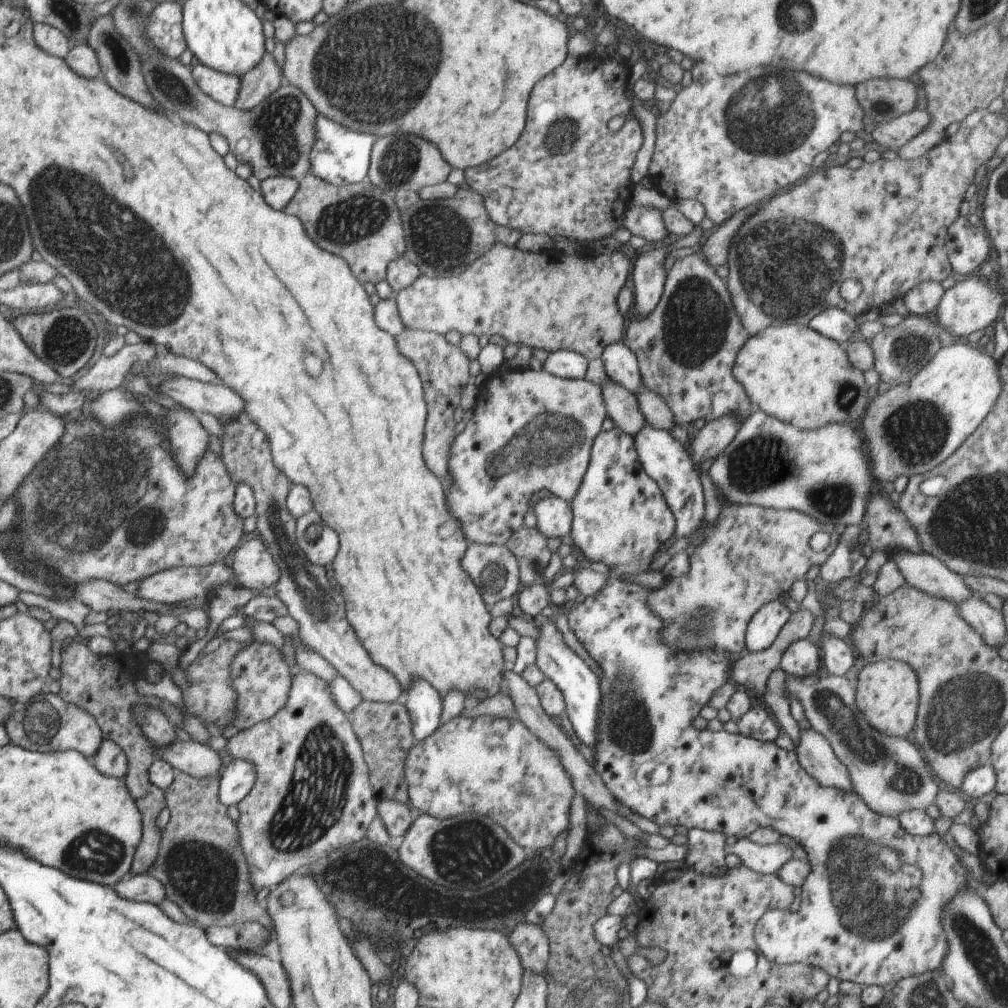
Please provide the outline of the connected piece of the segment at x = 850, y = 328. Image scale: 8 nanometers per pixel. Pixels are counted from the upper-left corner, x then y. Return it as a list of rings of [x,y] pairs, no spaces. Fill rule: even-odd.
[[[828,307],[819,312],[807,326],[836,342],[846,345],[848,338],[856,330],[857,325],[854,319],[855,317],[840,307]]]

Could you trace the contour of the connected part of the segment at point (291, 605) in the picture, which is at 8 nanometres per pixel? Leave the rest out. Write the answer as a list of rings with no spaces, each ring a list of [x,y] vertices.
[[[238,420],[224,423],[221,428],[222,455],[231,479],[245,483],[255,496],[255,516],[261,539],[280,567],[280,580],[275,584],[278,598],[286,604],[288,612],[299,624],[302,642],[324,657],[361,694],[363,700],[374,702],[403,701],[400,683],[389,670],[374,664],[363,644],[356,638],[348,622],[345,600],[326,576],[326,569],[312,564],[295,540],[295,518],[285,504],[291,480],[274,463],[269,438],[254,422]]]

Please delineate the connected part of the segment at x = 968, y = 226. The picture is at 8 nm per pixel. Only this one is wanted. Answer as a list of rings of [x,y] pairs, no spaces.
[[[958,217],[948,227],[945,249],[957,278],[977,273],[990,252],[990,239],[980,225]]]

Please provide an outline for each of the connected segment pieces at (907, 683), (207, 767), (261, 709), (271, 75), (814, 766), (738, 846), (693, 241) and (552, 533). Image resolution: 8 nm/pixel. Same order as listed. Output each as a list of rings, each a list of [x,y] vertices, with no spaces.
[[[898,659],[870,663],[858,674],[855,705],[870,727],[891,737],[908,737],[915,727],[919,707],[917,674]]]
[[[178,740],[173,745],[163,749],[153,746],[155,757],[162,757],[169,762],[176,772],[189,774],[192,779],[200,780],[221,776],[222,759],[220,752],[214,751],[208,745],[191,740],[183,742]]]
[[[257,641],[250,642],[231,662],[231,675],[233,687],[237,692],[237,718],[232,725],[241,730],[249,729],[260,721],[271,719],[286,704],[291,689],[290,672],[282,652],[272,645]]]
[[[267,52],[261,62],[240,79],[241,89],[233,106],[243,111],[252,110],[285,83],[274,58]]]
[[[811,726],[801,728],[795,755],[802,768],[821,785],[856,793],[851,788],[848,769],[835,755],[828,739],[821,732]]]
[[[746,837],[734,844],[734,854],[740,858],[741,864],[763,875],[774,875],[787,860],[792,859],[792,852],[786,844],[759,845]]]
[[[696,225],[694,232],[688,236],[666,242],[658,248],[652,248],[638,256],[632,264],[632,280],[634,280],[633,295],[635,296],[635,316],[644,317],[657,307],[665,287],[667,272],[664,260],[672,252],[684,247],[698,249],[699,238],[703,231]]]
[[[551,495],[536,502],[532,508],[537,518],[536,528],[546,538],[562,538],[566,534],[571,534],[573,521],[571,503]]]

